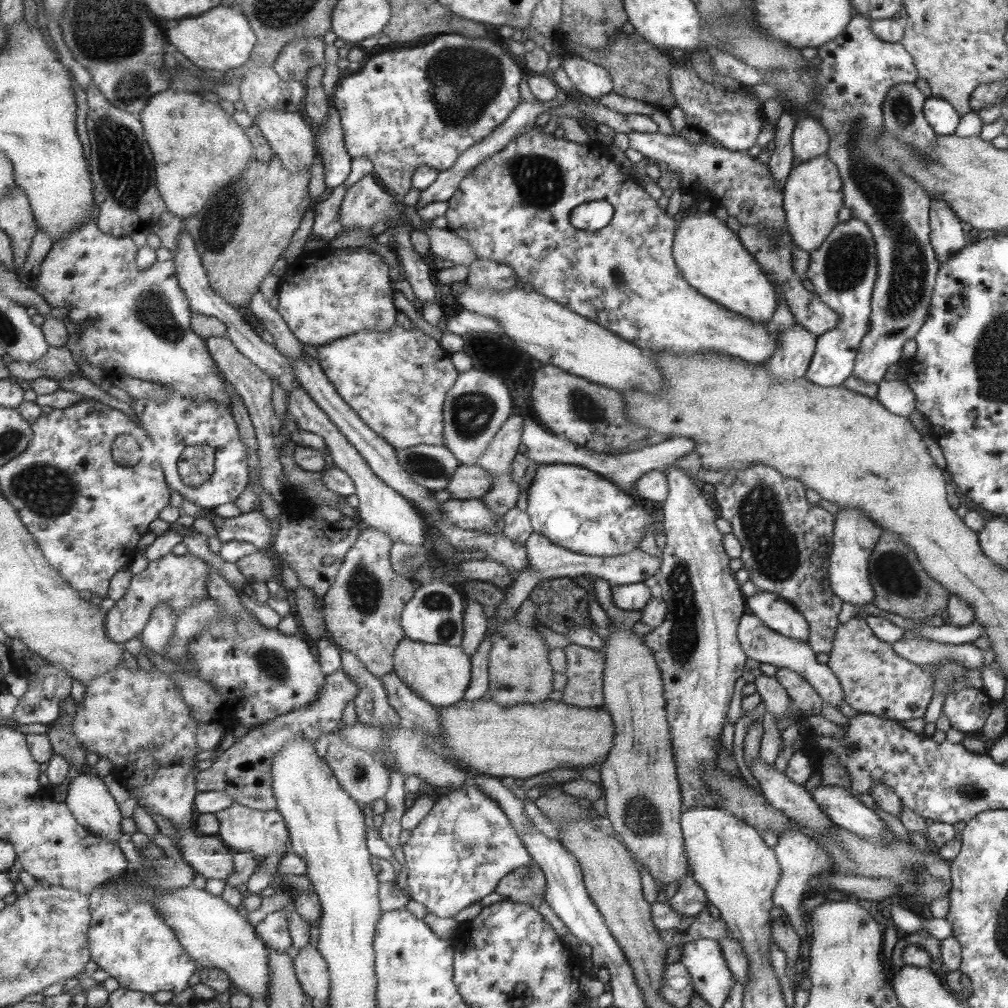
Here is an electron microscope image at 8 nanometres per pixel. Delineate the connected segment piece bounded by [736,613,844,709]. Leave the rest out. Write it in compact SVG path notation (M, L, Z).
M751 613L744 614L737 625L736 638L743 648L744 654L751 660L761 664L770 664L777 668L787 668L791 672L799 674L811 688L817 693L819 699L825 704L838 709L843 702L843 692L837 678L825 664L819 664L816 654L807 643L799 643L791 638L783 637L765 626L759 618Z

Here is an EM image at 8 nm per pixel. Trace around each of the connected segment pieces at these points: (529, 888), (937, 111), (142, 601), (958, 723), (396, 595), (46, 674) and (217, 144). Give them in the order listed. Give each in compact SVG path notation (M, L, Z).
M532 861L529 865L512 870L503 877L495 886L494 891L517 904L523 903L535 908L544 900L542 892L545 879L542 870Z
M929 96L923 106L924 117L937 135L953 135L960 122L957 110L944 99Z
M189 552L184 555L171 553L150 562L147 570L134 575L128 593L121 600L116 601L108 612L106 627L109 638L121 644L133 638L141 639L155 609L162 604L170 604L175 614L182 614L190 604L210 595L209 574L210 565L196 554Z
M958 689L949 693L944 698L944 702L941 702L941 717L945 717L949 721L953 730L959 730L961 734L970 735L983 728L993 706L995 706L995 703L981 689Z
M363 525L358 541L346 554L337 580L325 598L325 620L335 645L355 654L378 678L393 671L396 646L405 638L400 616L417 587L391 570L388 550L392 541L389 534Z
M19 639L11 640L9 658L13 664L13 673L19 674L27 682L26 694L20 699L13 720L20 724L51 725L57 722L61 717L61 704L71 697L74 679L63 667L43 659Z
M164 90L149 101L141 119L156 160L158 190L169 210L183 220L199 214L213 194L241 180L254 159L254 146L246 128L236 121L233 114L227 114L218 103L201 94Z

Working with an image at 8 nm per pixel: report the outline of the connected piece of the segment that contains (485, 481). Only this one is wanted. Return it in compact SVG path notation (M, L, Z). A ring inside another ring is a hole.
M461 465L449 477L446 490L451 495L451 499L480 499L489 492L493 482L494 480L488 470L477 465Z

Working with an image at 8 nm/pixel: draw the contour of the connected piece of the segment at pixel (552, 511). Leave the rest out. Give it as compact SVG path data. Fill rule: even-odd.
M565 463L539 465L527 488L527 507L532 530L544 536L551 544L587 556L609 558L621 556L639 548L646 528L653 527L649 512L642 507L637 497L631 498L616 484L601 478L585 467Z

